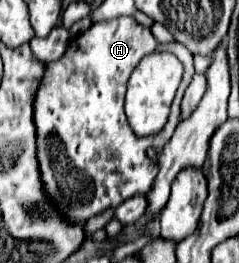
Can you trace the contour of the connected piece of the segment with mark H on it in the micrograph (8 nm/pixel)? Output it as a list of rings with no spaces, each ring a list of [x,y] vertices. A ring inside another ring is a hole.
[[[120,16],[94,22],[70,42],[62,60],[46,64],[34,100],[38,160],[50,198],[70,220],[84,222],[106,208],[120,206],[136,194],[150,192],[154,176],[158,176],[156,156],[180,122],[180,100],[194,76],[192,52],[184,44],[170,42],[170,52],[184,64],[184,78],[172,102],[168,124],[156,136],[134,136],[124,114],[126,82],[142,56],[160,50],[166,50],[166,46],[148,28],[138,24],[134,16]]]

